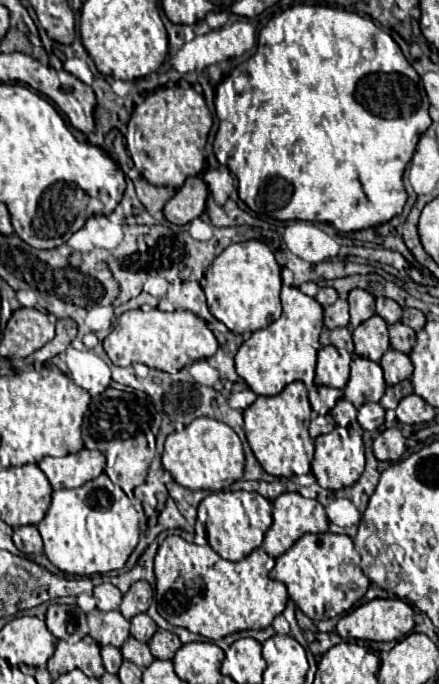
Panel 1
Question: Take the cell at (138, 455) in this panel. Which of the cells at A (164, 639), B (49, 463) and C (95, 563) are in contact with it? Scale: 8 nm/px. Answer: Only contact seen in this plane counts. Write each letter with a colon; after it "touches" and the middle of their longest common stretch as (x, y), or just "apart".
A: apart
B: touches (105, 463)
C: touches (118, 485)

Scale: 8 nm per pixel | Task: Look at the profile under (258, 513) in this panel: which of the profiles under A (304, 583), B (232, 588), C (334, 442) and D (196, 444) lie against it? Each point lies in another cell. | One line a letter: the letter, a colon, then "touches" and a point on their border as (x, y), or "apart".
A: apart
B: touches (231, 559)
C: apart
D: touches (219, 490)

